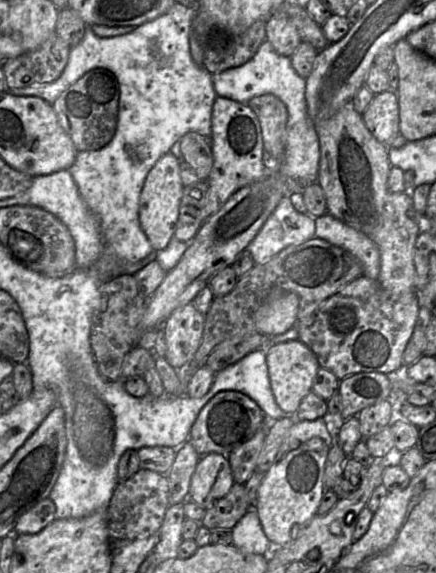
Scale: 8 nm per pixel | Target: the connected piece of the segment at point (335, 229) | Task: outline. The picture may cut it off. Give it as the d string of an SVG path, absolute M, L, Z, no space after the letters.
M329 213L315 218L315 224L315 237L348 251L360 261L364 277L378 279L380 252L369 237L347 226Z

